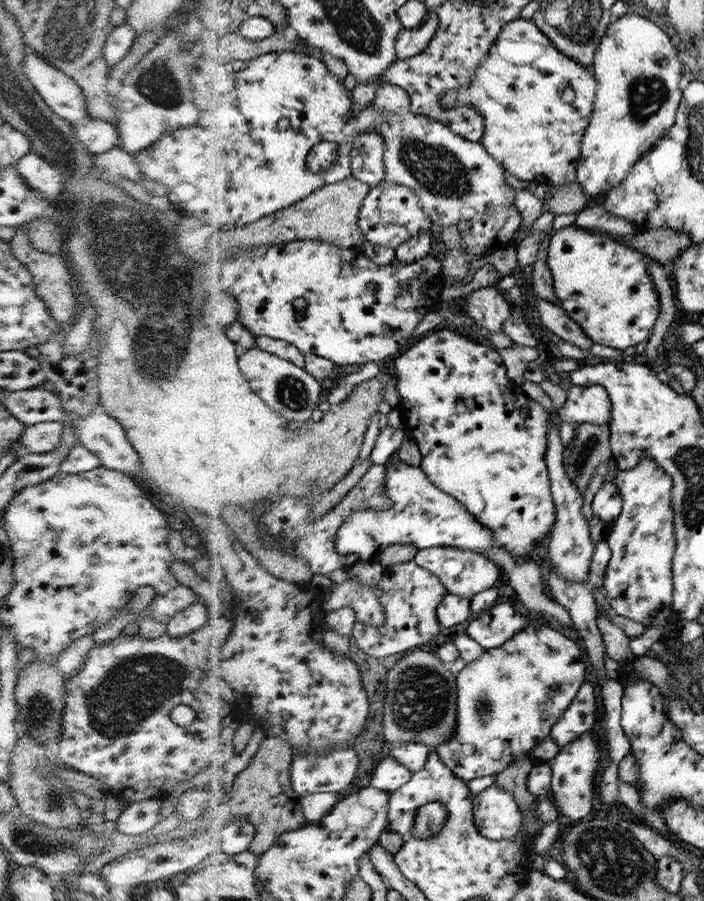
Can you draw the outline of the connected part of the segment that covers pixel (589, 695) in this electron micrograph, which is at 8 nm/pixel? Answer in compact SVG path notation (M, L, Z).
M586 681L577 694L576 700L565 710L560 720L553 726L551 739L558 745L566 746L574 742L586 731L591 730L598 720L598 704L594 686Z

